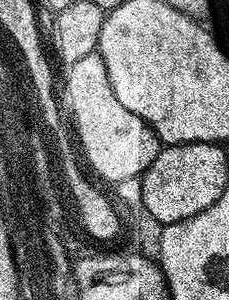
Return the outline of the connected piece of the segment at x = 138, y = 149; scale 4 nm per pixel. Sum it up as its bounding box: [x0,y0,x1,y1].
[63,55,163,184]

